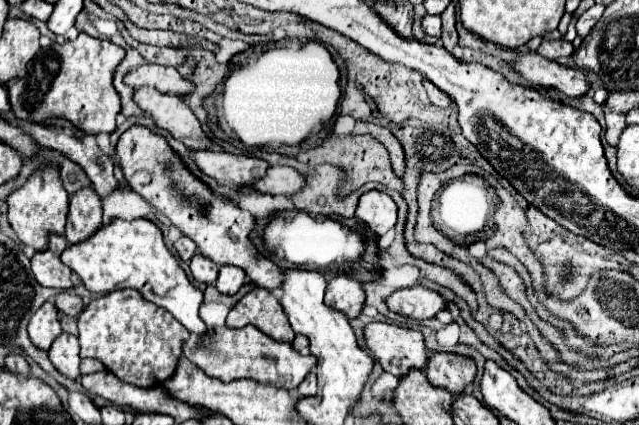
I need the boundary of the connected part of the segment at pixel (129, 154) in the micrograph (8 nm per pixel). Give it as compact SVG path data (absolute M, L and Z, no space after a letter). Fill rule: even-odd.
M133 125L127 133L121 135L117 143L117 161L129 187L139 193L149 205L159 209L189 239L193 239L199 253L215 263L241 267L249 281L267 291L283 285L281 269L271 259L257 253L253 241L249 239L249 233L255 227L255 217L235 207L229 199L213 195L205 183L201 183L187 171L185 163L171 151L167 141L159 133L153 133L147 127ZM143 175L147 175L145 183Z

